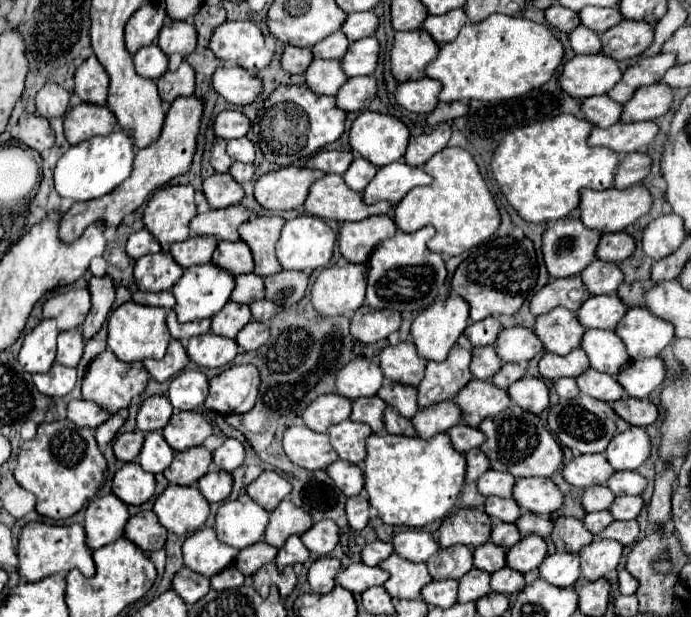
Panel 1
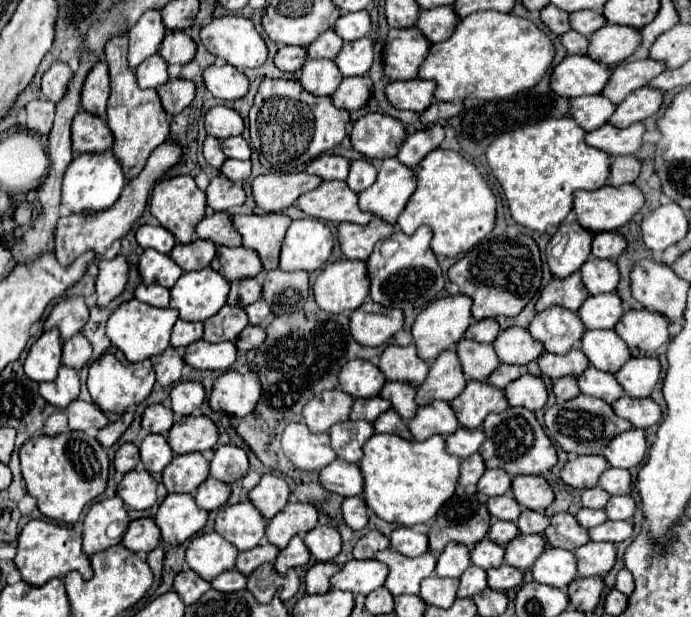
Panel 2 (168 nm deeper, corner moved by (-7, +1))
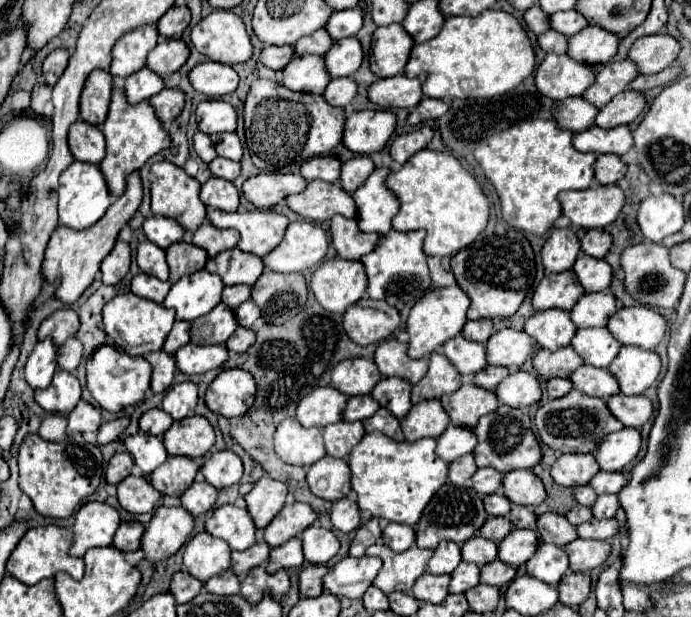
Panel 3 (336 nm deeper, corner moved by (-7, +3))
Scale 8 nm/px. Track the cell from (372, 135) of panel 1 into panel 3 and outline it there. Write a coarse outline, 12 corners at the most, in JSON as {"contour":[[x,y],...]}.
{"contour":[[354,111],[342,143],[358,155],[382,151],[392,111]]}

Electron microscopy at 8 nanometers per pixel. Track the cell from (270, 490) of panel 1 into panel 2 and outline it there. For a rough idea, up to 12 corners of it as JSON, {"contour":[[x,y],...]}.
{"contour":[[266,473],[248,493],[264,519],[288,503],[290,487]]}

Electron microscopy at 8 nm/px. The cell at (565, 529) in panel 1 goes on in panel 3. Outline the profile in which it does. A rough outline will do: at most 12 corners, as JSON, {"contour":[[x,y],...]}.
{"contour":[[558,513],[538,517],[544,543],[558,547],[578,537],[576,527]]}

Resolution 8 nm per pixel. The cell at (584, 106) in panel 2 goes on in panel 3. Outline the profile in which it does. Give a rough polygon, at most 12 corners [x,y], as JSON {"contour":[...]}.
{"contour":[[566,97],[554,107],[558,125],[580,133],[598,111],[584,97]]}

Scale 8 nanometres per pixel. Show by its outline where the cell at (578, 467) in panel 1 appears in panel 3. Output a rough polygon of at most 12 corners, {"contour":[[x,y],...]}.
{"contour":[[562,455],[550,475],[564,487],[588,485],[594,455]]}

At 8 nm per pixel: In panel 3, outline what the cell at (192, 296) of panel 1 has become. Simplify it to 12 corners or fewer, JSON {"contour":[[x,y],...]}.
{"contour":[[208,269],[180,277],[164,305],[194,321],[220,303],[224,283]]}

